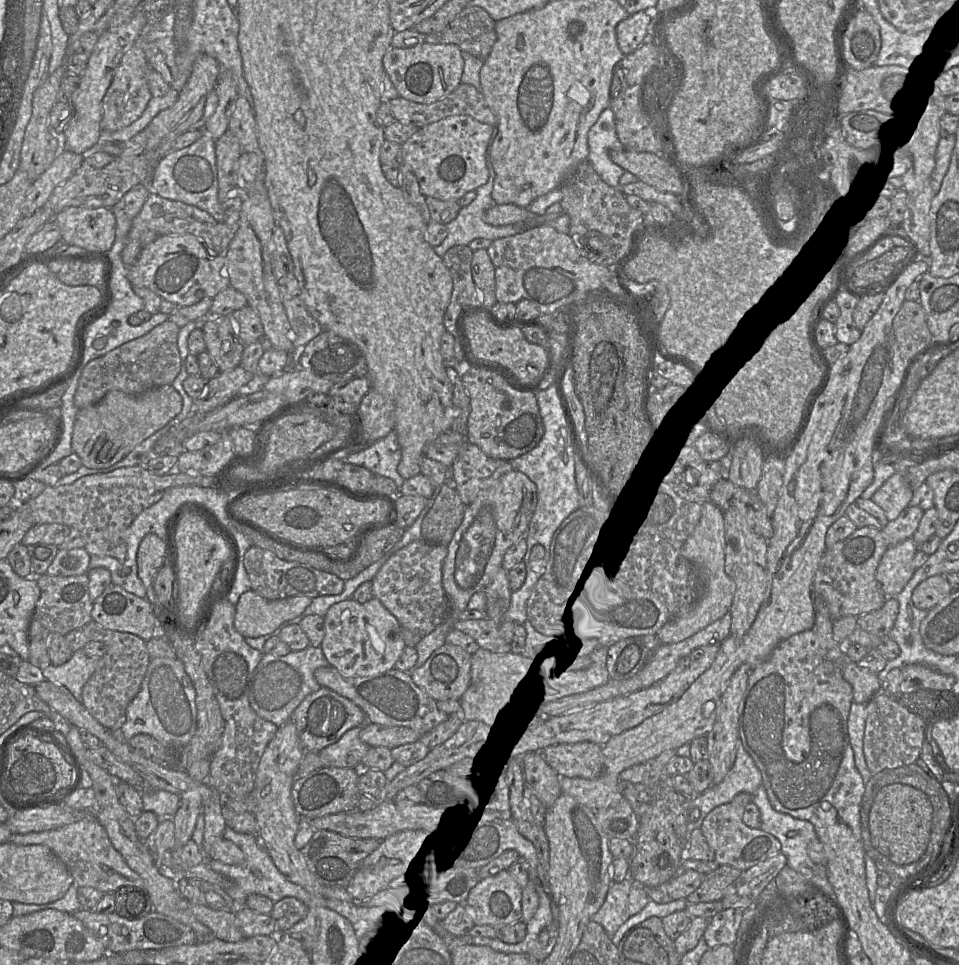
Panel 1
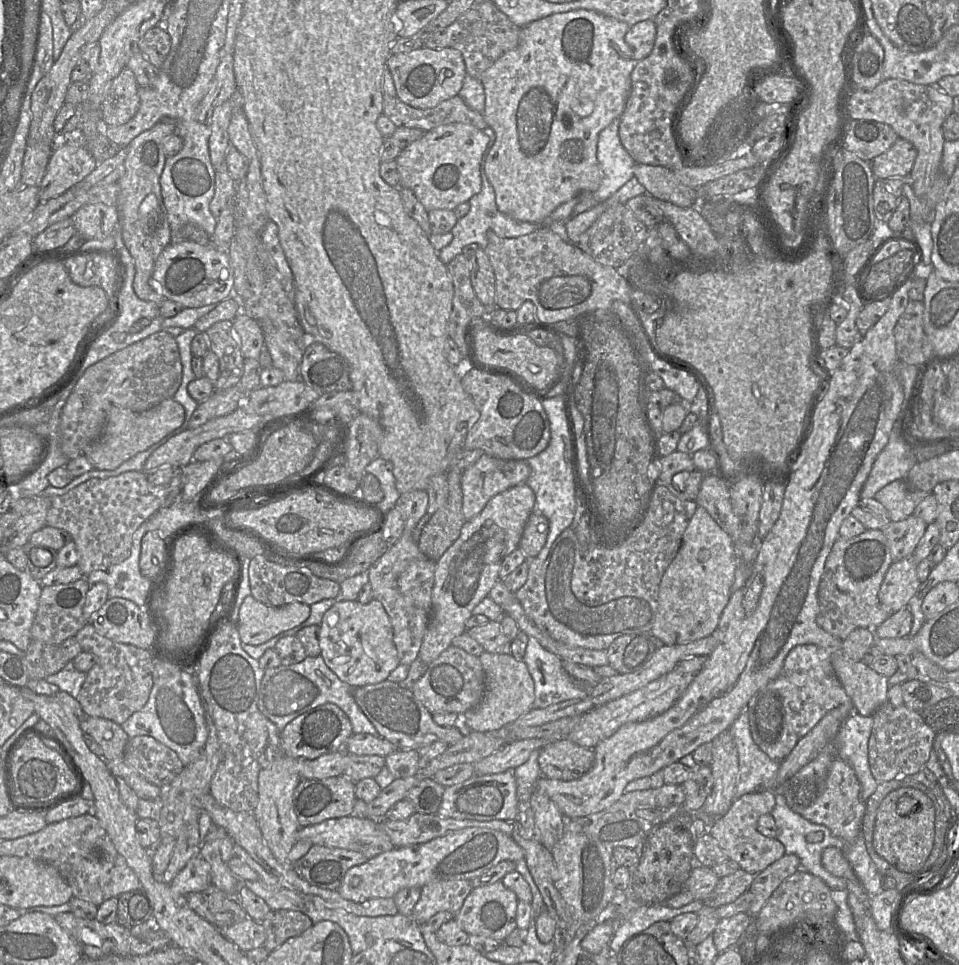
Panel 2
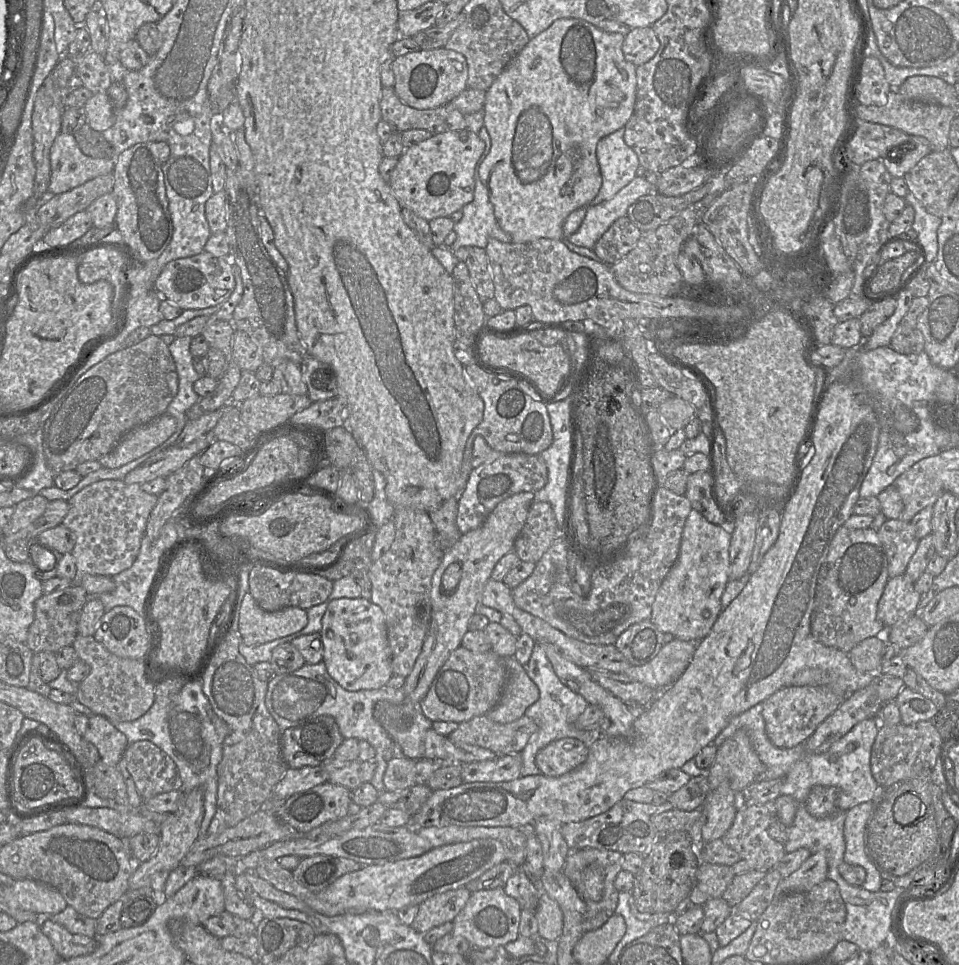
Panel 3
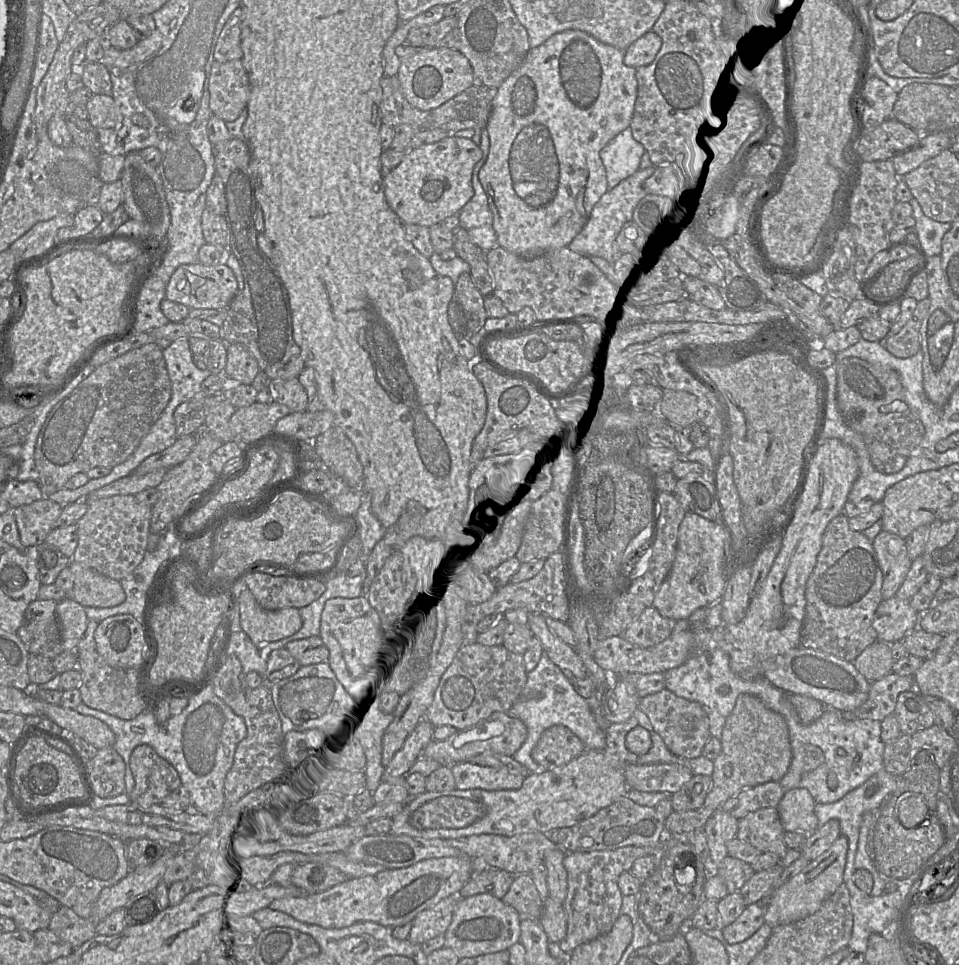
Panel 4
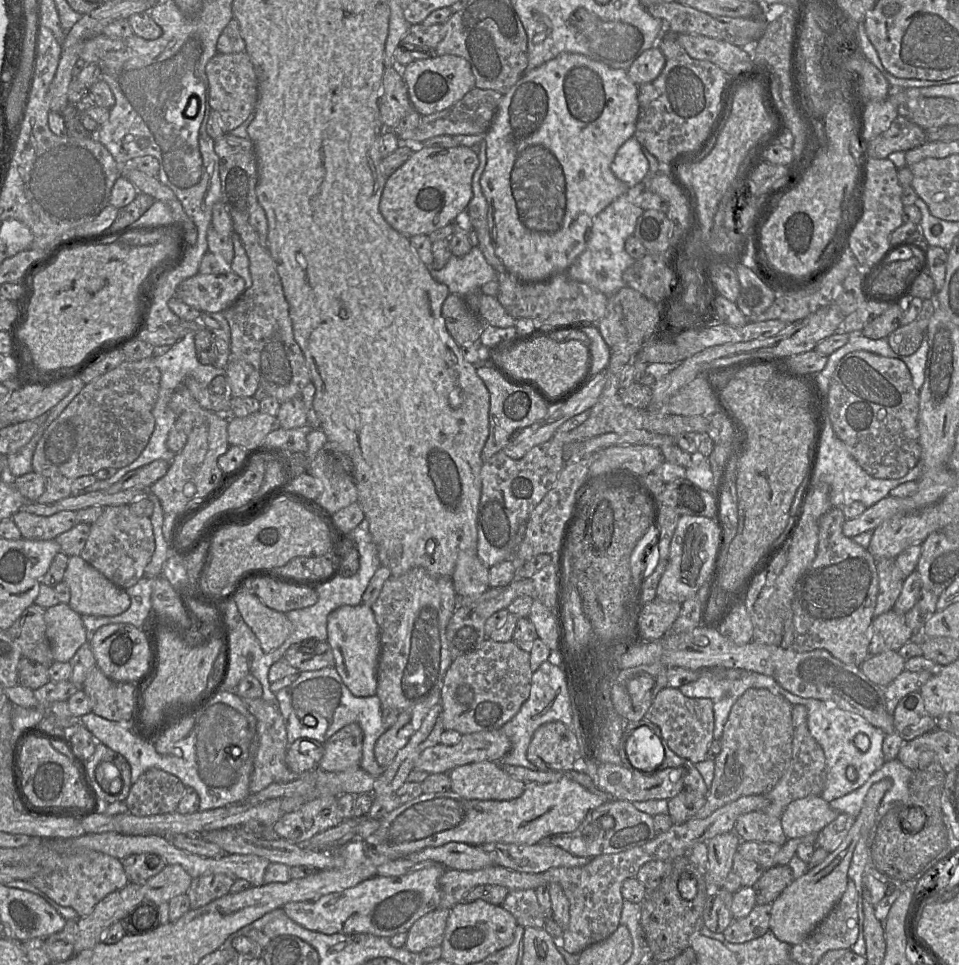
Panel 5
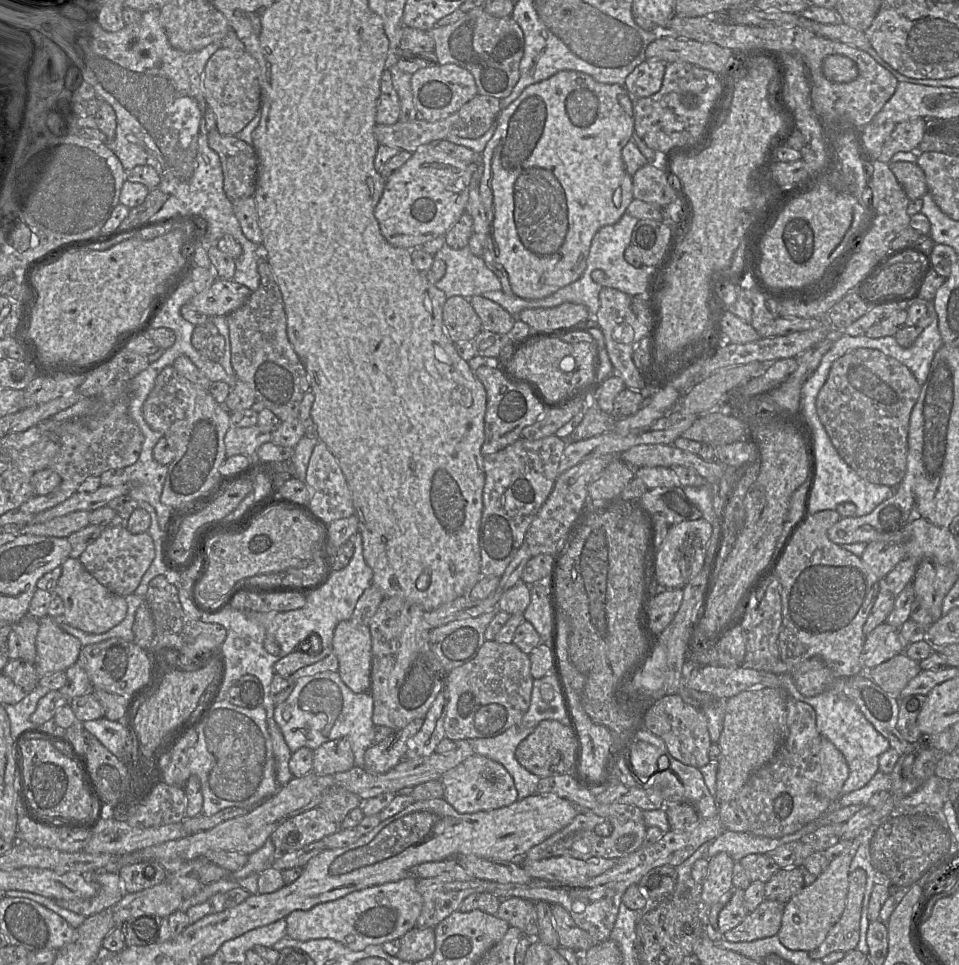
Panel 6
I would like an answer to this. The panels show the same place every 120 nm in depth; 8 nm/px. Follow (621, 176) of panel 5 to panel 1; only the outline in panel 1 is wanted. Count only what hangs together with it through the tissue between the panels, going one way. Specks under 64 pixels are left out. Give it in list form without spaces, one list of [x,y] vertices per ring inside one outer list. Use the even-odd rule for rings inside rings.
[[[611,107],[603,110],[588,132],[588,161],[601,179],[610,186],[620,187],[619,180],[625,170],[609,157],[611,150],[625,150],[616,132],[615,115]]]

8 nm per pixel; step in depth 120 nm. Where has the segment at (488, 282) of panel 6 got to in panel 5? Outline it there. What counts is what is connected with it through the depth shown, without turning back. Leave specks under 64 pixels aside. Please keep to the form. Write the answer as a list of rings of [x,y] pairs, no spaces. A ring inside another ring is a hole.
[[[472,247],[462,257],[452,255],[443,268],[429,267],[429,272],[436,281],[447,285],[450,293],[459,296],[481,292],[483,285],[498,278],[498,272],[487,262],[479,247]]]

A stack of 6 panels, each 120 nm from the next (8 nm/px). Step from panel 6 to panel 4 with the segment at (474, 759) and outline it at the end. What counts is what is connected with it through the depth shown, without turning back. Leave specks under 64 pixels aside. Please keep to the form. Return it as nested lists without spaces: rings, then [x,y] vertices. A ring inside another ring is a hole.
[[[461,762],[451,767],[456,789],[481,789],[486,791],[517,790],[523,784],[523,776],[509,773],[505,769]]]

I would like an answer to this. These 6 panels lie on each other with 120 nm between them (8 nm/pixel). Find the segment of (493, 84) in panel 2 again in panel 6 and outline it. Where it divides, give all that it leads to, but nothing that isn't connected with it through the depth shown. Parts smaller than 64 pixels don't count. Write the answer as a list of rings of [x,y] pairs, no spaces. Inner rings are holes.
[[[563,70],[546,80],[526,87],[517,99],[501,110],[496,122],[496,131],[481,153],[484,171],[479,192],[488,218],[495,259],[506,270],[515,296],[528,300],[542,299],[578,280],[586,269],[594,235],[602,227],[618,222],[627,212],[628,206],[634,199],[633,176],[625,169],[622,149],[635,131],[633,111],[635,100],[623,85],[604,84],[597,82],[588,74]]]

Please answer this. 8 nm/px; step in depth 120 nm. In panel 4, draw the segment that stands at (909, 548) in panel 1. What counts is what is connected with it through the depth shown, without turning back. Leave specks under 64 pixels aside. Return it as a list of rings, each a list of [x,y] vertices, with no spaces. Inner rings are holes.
[[[897,596],[882,600],[873,619],[877,640],[890,645],[895,642],[902,642],[906,635],[918,627],[920,617],[921,614],[910,605],[908,600],[900,599]]]

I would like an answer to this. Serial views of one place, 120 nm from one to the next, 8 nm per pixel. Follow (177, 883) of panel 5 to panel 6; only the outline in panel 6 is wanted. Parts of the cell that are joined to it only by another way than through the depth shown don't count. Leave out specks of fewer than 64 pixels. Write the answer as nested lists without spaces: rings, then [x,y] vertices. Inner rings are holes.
[[[162,882],[139,892],[125,893],[111,907],[111,911],[117,927],[140,914],[168,917],[179,910],[183,900],[181,894],[176,893],[168,883]]]

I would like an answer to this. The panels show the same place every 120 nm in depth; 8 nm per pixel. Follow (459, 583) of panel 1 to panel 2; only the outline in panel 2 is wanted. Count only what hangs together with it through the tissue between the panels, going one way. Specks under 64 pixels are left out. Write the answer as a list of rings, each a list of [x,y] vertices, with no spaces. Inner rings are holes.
[[[526,484],[512,487],[492,497],[485,508],[474,518],[465,522],[458,538],[436,562],[434,585],[432,588],[431,609],[428,626],[424,634],[418,658],[430,665],[448,647],[455,637],[465,631],[465,622],[472,610],[488,596],[499,579],[501,563],[506,556],[519,547],[524,527],[535,504],[535,494]]]

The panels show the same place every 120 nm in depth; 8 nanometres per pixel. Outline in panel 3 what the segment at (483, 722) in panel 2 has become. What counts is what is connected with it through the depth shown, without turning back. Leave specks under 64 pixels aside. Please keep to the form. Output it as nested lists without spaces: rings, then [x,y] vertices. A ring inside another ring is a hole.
[[[514,656],[504,658],[507,681],[498,703],[487,712],[494,722],[506,724],[522,717],[539,699],[539,689],[529,677],[526,666]]]

